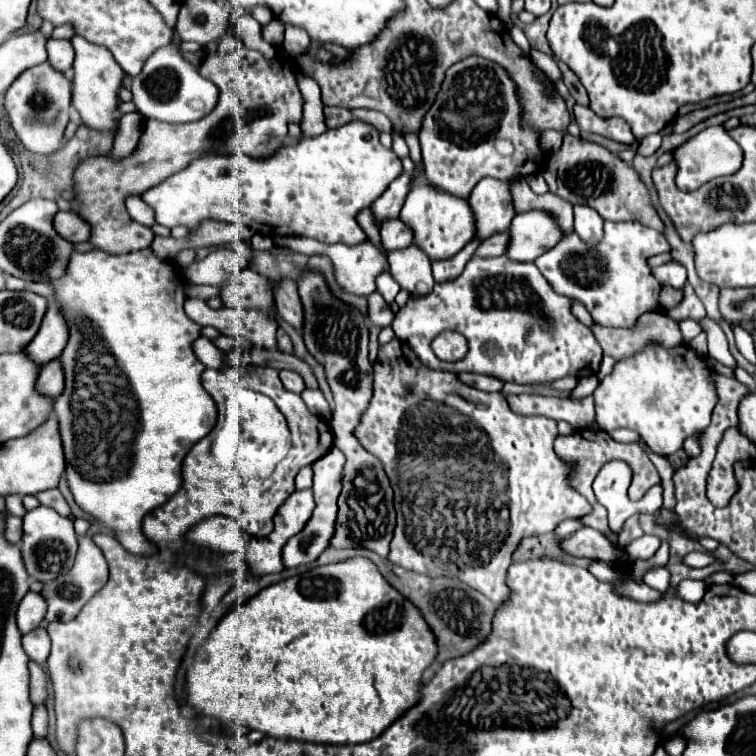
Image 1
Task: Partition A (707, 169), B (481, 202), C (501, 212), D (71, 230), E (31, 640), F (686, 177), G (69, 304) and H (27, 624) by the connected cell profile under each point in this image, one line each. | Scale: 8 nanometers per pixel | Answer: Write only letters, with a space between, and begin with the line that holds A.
A F
B C
D
E
G
H

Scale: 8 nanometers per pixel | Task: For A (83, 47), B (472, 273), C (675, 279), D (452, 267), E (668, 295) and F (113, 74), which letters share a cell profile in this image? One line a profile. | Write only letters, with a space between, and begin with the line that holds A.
A F
B
C
D
E

